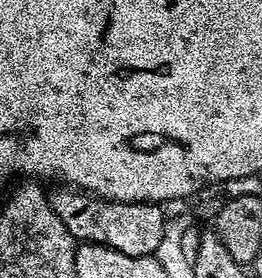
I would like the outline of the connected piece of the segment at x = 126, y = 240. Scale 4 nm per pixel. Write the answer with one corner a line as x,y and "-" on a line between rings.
68,194
54,200
64,219
66,230
80,244
101,244
131,256
155,256
158,242
162,242
166,223
165,209
158,204
116,204
87,194

